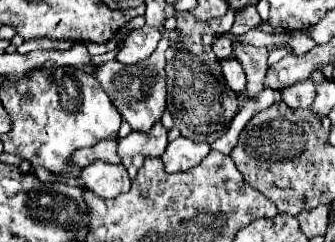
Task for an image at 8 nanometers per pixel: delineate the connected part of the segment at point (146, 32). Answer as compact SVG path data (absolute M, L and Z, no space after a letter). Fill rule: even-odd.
M144 26L140 30L134 30L126 36L122 50L116 54L116 60L122 64L136 64L146 60L158 46L160 32L156 28Z

